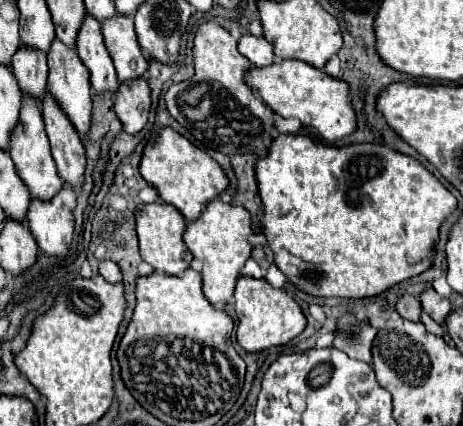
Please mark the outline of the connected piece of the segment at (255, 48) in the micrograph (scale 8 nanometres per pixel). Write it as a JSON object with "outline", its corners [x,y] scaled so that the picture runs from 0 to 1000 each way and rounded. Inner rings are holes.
{"outline":[[[529,80],[516,94],[516,122],[525,131],[533,131],[555,160],[585,155],[594,146],[590,108],[572,89],[555,89],[555,85],[542,85],[542,80]]]}

